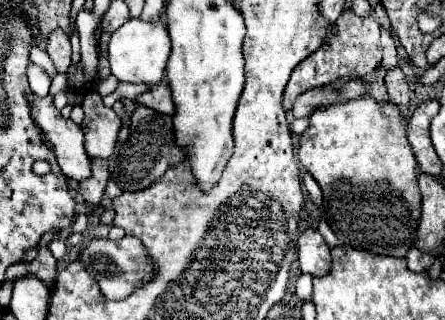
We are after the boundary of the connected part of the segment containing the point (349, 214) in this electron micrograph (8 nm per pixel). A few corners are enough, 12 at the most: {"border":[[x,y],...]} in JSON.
{"border":[[390,101],[314,111],[298,157],[342,245],[406,257],[422,197]]}

